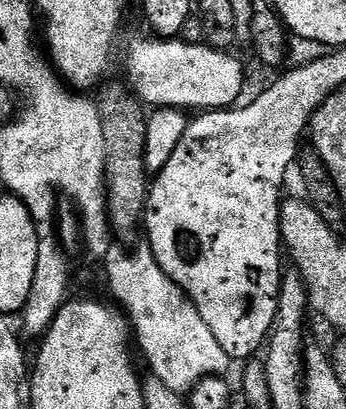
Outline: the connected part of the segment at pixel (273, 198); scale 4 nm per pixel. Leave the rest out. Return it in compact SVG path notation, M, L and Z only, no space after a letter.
M205 110L201 116L190 119L187 130L175 146L171 154L171 162L163 166L161 172L156 173L149 190L149 201L145 204L145 218L143 221L143 232L147 237L149 249L155 254L159 266L172 278L176 284L189 295L189 301L203 314L203 322L207 322L211 334L215 334L215 339L223 350L227 350L230 361L248 361L257 351L260 353L266 347L267 341L273 330L273 323L277 317L277 295L281 293L281 256L283 260L283 245L281 243L281 206L283 195L281 187L285 184L285 175L289 172L289 167L298 159L297 147L301 144L301 135L306 135L310 127L305 120L265 120L265 116L232 116L228 110Z

